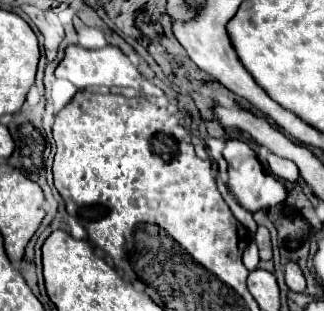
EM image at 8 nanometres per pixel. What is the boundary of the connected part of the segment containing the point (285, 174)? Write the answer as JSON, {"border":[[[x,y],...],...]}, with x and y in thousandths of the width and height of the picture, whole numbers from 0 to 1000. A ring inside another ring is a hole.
{"border":[[[830,492],[824,531],[830,531],[830,543],[843,550],[843,563],[855,563],[855,569],[867,569],[867,576],[917,582],[917,569],[923,569],[923,543],[917,543],[910,524],[892,518],[892,511],[873,511],[873,505],[855,505],[855,498]]]}

